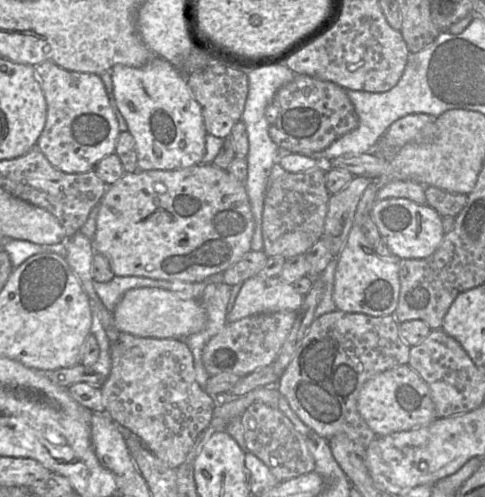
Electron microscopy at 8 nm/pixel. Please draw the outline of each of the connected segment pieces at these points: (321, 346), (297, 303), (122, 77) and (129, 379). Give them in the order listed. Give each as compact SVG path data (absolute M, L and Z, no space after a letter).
M336 309L313 320L291 362L279 377L276 389L288 401L300 420L319 436L329 440L336 435L346 435L366 449L377 436L357 410L359 392L364 383L373 376L407 365L409 350L410 346L400 337L399 323L394 315L372 317L363 313L343 312Z
M256 275L243 282L235 303L227 314L227 322L260 313L297 312L302 306L303 298L304 295L299 294L292 284L279 276L263 278Z
M153 56L141 67L114 66L110 75L117 109L135 141L138 171L174 170L202 162L207 135L202 109L182 71Z
M119 332L117 340L113 343L110 341L110 359L110 373L103 380L101 386L99 387L103 403L103 413L105 413L123 431L130 432L131 434L135 435L141 441L141 443L167 467L176 469L184 462L198 435L209 428L214 410L219 404L219 401L217 401L216 398L209 395L197 383L195 378L193 355L189 347L184 342L184 339L143 338L131 335L129 333Z

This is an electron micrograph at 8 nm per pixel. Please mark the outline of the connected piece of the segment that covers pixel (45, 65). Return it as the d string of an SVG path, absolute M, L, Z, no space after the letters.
M45 61L33 67L47 107L45 126L36 147L54 167L65 173L94 170L101 159L115 152L116 140L120 134L100 76L69 71Z

